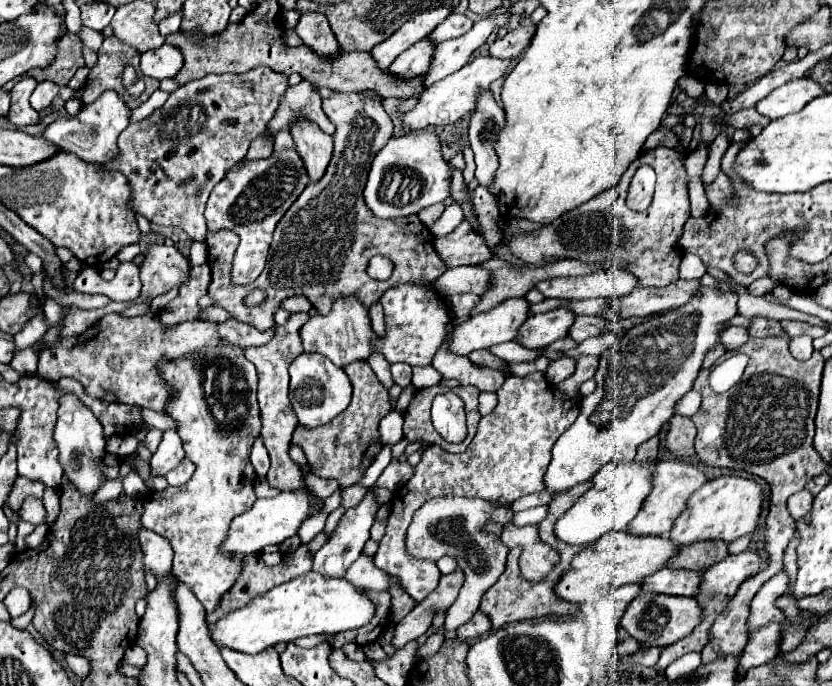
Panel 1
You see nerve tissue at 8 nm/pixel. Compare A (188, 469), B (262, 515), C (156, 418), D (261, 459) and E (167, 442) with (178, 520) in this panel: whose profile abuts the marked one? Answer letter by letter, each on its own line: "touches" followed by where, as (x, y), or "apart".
A: touches (190, 477)
B: touches (229, 530)
C: touches (174, 419)
D: touches (249, 456)
E: touches (182, 442)

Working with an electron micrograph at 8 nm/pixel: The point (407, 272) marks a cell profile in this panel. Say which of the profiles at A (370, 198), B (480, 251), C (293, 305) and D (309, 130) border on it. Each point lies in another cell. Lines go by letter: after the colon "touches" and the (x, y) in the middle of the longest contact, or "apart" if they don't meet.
A: touches (364, 187)
B: touches (437, 254)
C: touches (298, 295)
D: touches (327, 164)

